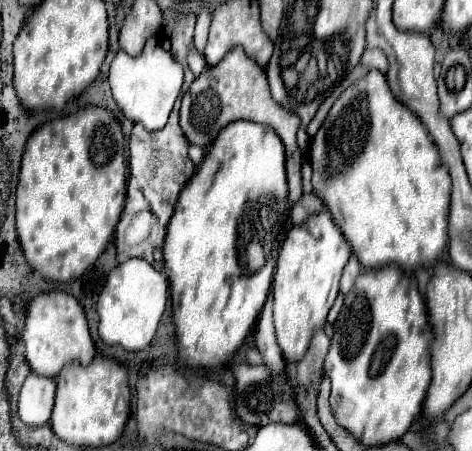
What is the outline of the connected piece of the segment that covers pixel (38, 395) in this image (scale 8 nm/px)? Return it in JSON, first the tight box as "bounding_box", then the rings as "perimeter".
{"bounding_box":[17,372,57,426],"perimeter":[[[31,372],[21,388],[19,404],[17,404],[21,422],[25,422],[27,426],[49,424],[53,404],[55,404],[55,390],[57,384],[53,378],[45,378]]]}

